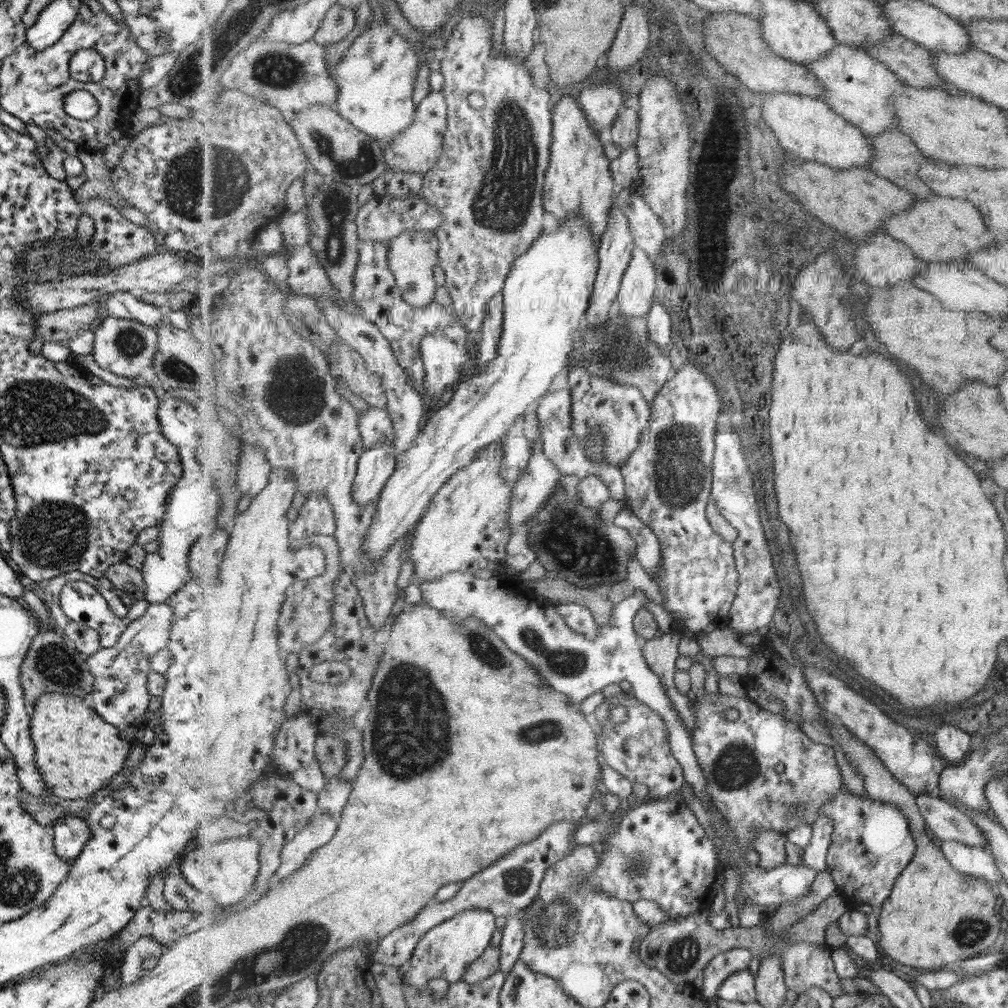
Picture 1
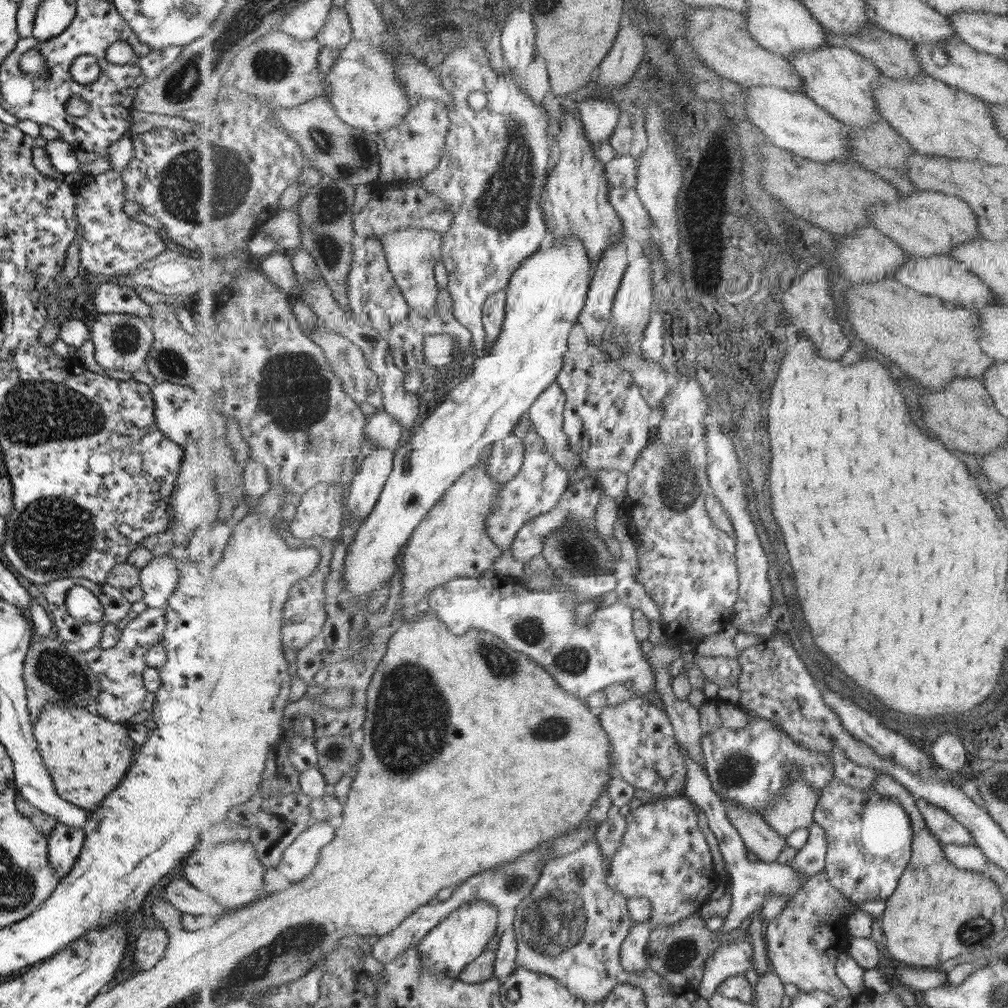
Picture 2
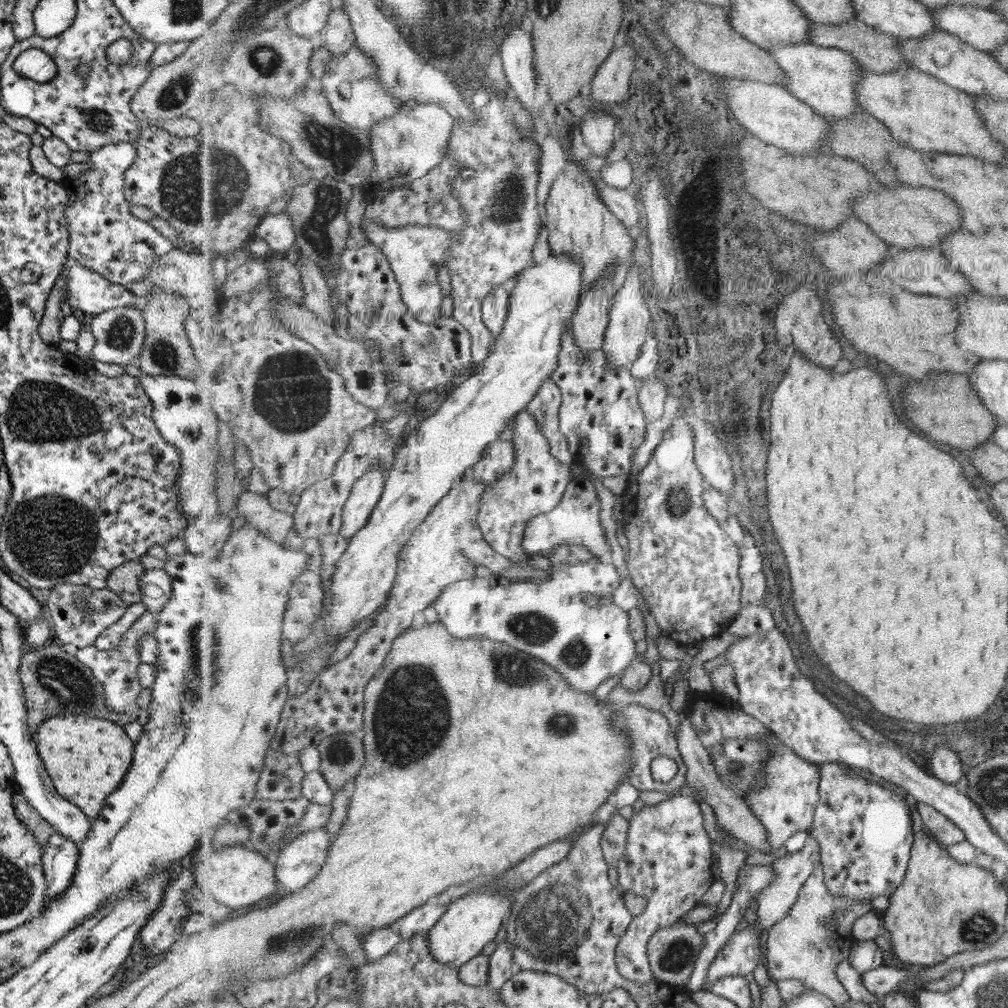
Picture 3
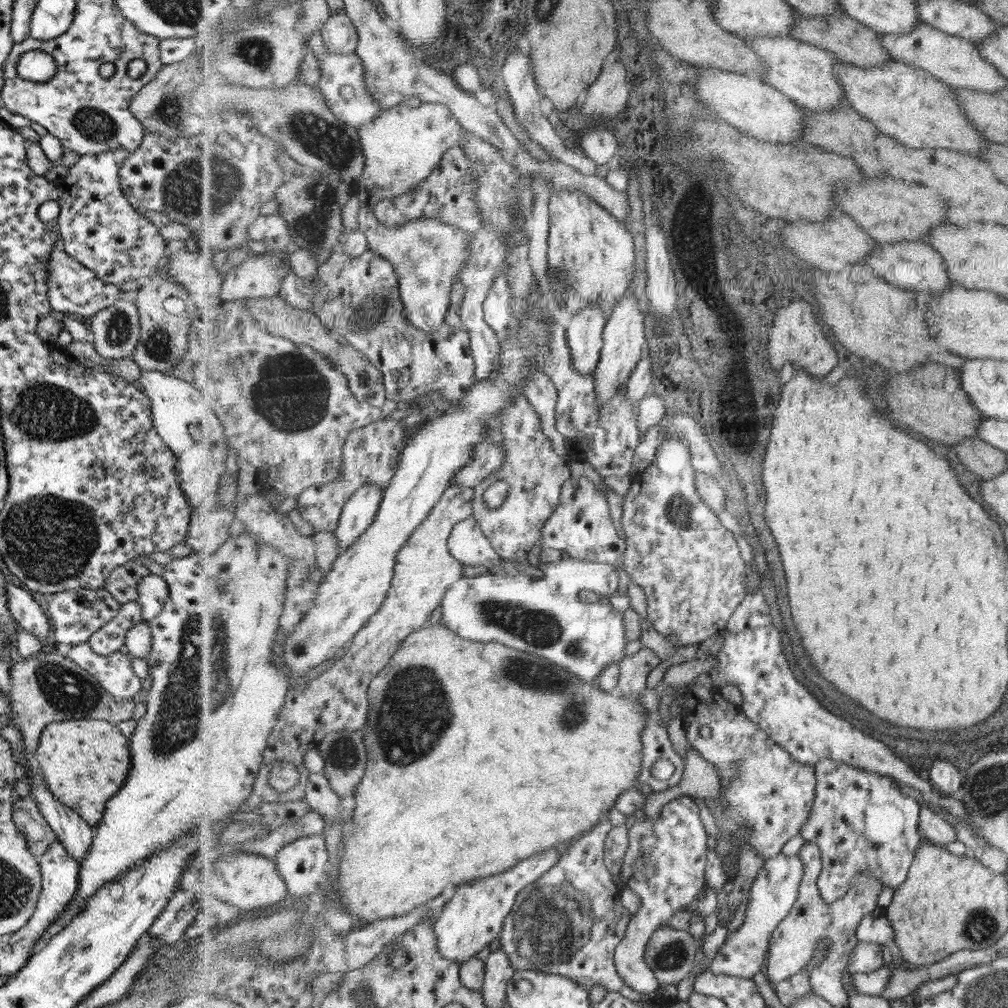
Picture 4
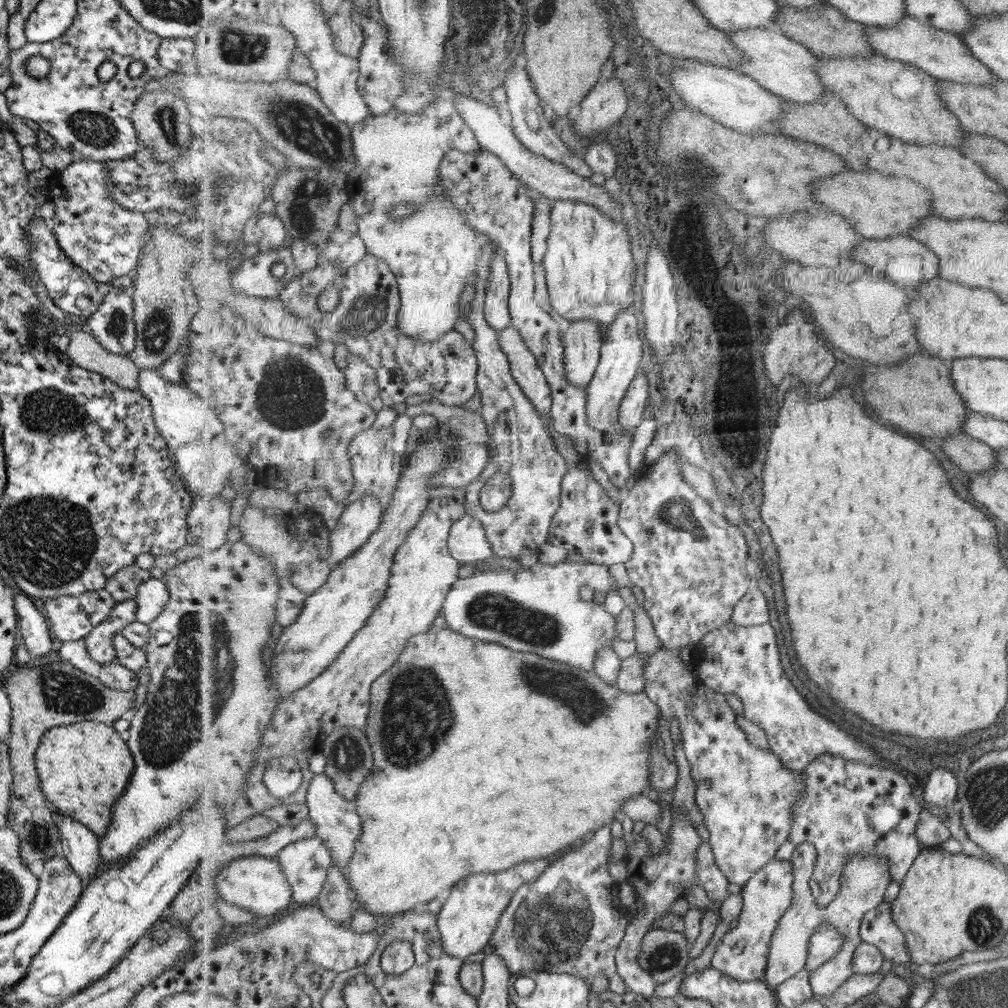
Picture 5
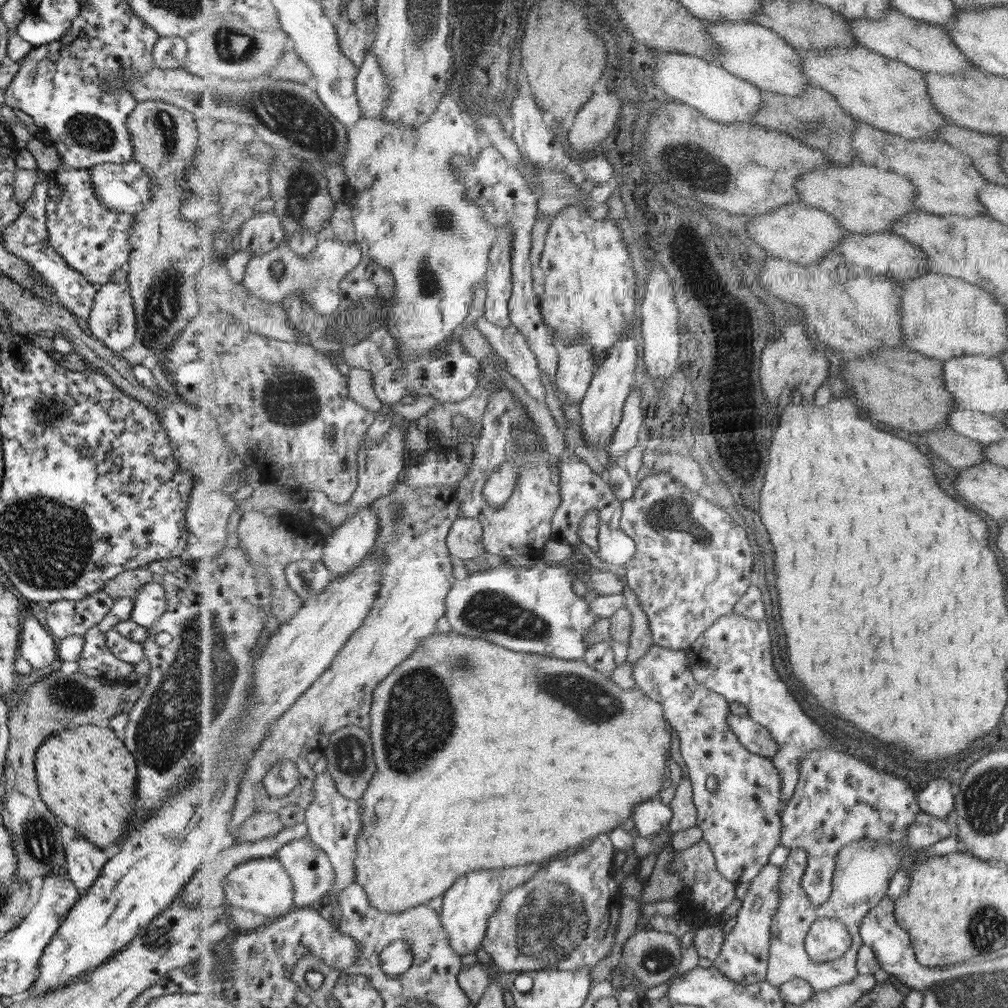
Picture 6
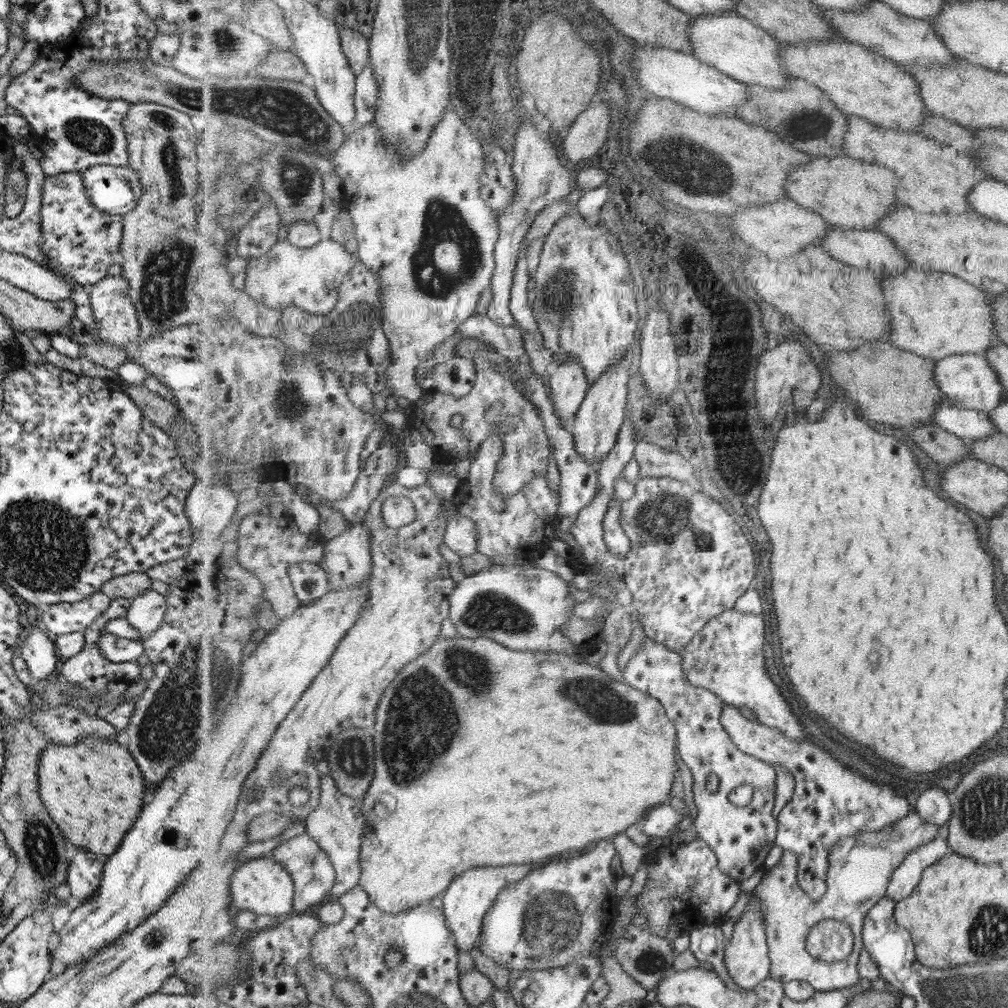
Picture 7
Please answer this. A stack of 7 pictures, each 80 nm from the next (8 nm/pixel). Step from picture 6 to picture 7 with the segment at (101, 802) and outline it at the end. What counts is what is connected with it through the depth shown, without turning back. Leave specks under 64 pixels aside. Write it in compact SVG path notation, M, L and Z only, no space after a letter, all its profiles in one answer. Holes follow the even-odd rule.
M86 736L79 744L46 746L38 758L36 775L42 806L59 827L63 840L104 857L115 852L146 801L143 796L147 787L138 766L113 740Z

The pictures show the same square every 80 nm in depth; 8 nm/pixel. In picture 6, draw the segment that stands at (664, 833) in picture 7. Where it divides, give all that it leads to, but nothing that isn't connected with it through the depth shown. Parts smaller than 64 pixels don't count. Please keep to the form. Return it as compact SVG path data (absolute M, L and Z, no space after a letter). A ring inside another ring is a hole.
M640 802L635 808L632 819L642 837L657 835L663 832L665 826L670 826L673 820L673 810L671 806L663 802Z

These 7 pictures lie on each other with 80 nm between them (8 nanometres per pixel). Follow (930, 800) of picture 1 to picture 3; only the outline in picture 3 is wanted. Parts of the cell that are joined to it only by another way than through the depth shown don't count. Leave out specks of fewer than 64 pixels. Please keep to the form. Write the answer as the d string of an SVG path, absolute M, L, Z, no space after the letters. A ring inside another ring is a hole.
M918 803L917 807L927 833L942 843L944 847L967 841L964 830L949 820L944 813L933 808L933 805Z

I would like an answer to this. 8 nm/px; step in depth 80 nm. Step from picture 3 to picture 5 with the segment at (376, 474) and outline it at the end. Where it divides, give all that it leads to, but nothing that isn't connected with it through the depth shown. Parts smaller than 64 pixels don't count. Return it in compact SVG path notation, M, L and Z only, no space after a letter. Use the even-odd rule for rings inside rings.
M363 496L344 510L330 538L329 562L333 566L349 558L376 533L384 509L384 501L377 496Z

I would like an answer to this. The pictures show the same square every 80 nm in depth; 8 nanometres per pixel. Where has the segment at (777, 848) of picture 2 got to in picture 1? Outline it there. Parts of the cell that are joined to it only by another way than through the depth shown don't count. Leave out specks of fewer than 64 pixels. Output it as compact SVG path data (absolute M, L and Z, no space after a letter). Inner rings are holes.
M757 829L755 835L758 837L754 850L760 855L760 866L771 869L787 862L787 852L785 852L789 840L787 834L777 833L771 829Z

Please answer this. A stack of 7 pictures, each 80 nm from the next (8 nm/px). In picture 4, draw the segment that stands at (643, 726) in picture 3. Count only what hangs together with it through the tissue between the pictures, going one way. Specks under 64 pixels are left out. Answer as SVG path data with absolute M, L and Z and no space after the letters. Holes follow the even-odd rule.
M650 714L647 718L646 727L643 730L643 745L645 750L643 752L642 771L638 776L639 788L643 788L645 784L651 786L653 790L667 790L671 786L677 786L683 780L686 763L684 758L675 752L668 727L665 727L665 724L658 719L658 715ZM659 758L669 758L677 766L675 776L667 782L657 780L653 776L653 764Z

